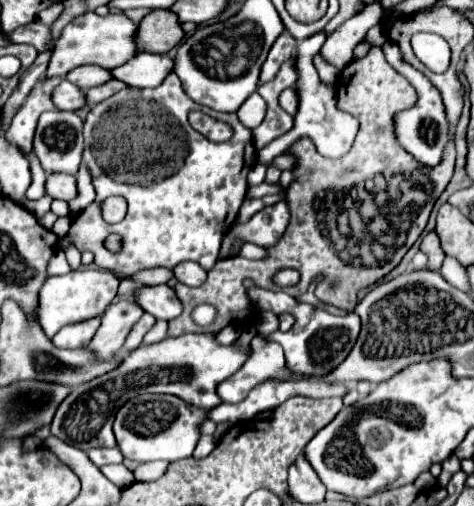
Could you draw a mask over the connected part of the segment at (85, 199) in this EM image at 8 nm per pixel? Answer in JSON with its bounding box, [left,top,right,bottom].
[68,166,94,214]

